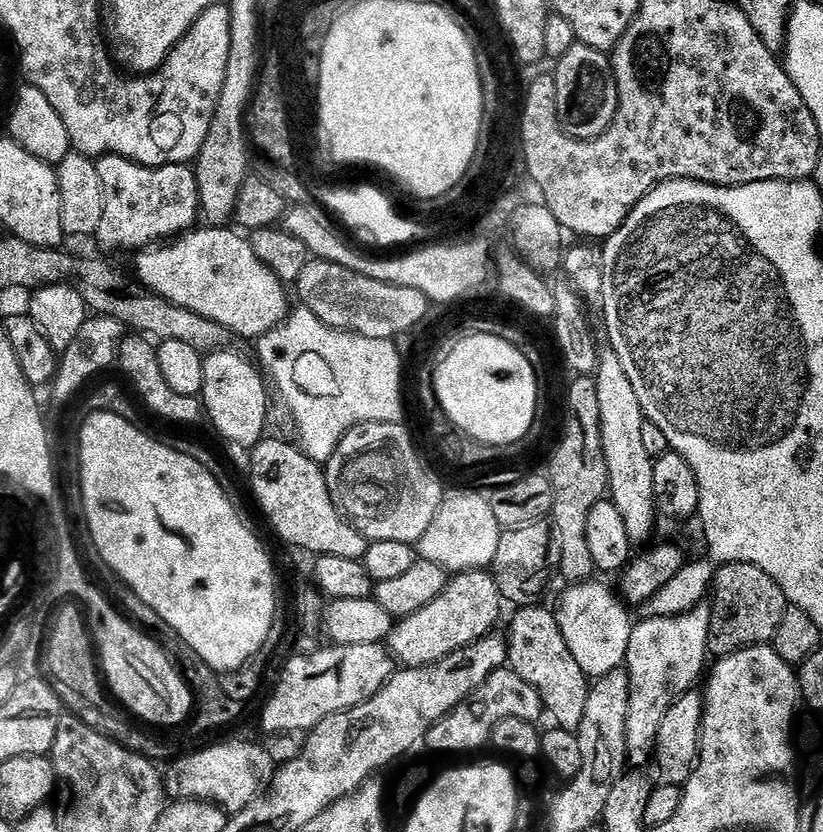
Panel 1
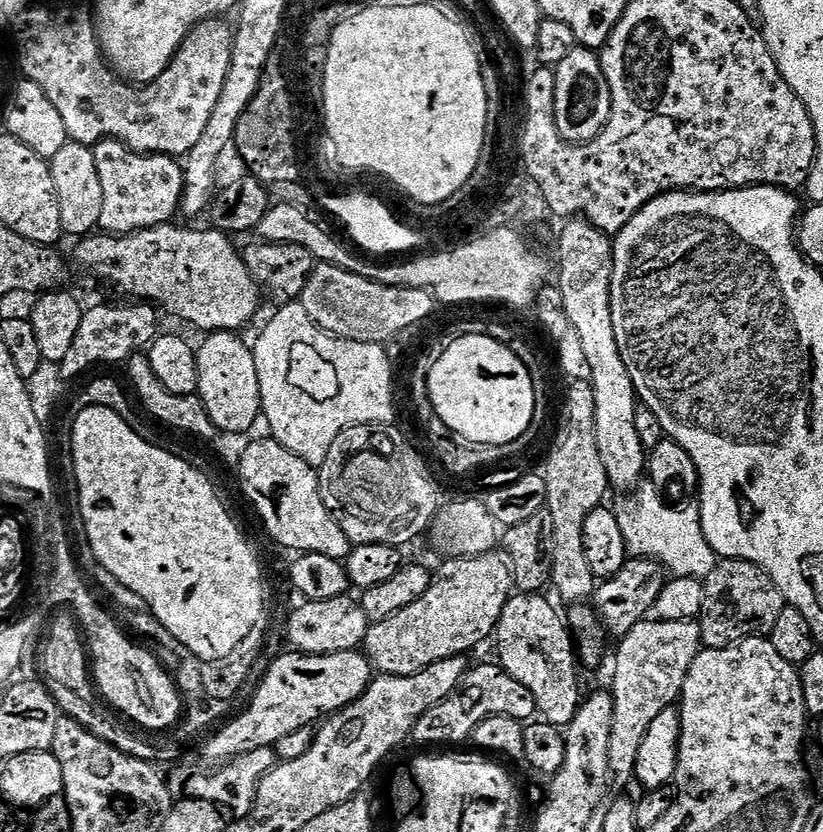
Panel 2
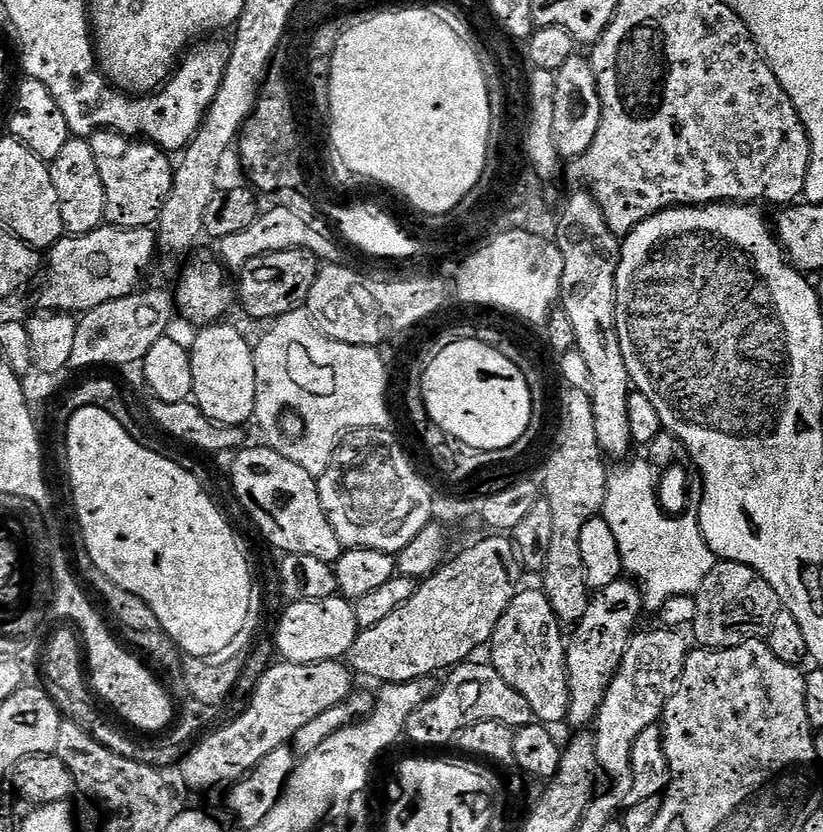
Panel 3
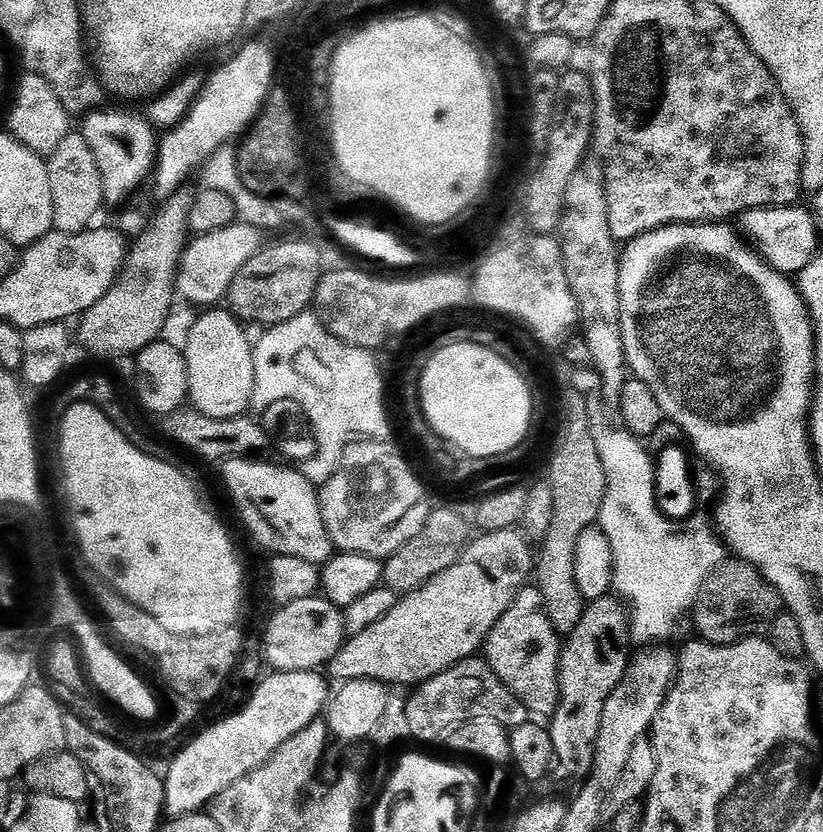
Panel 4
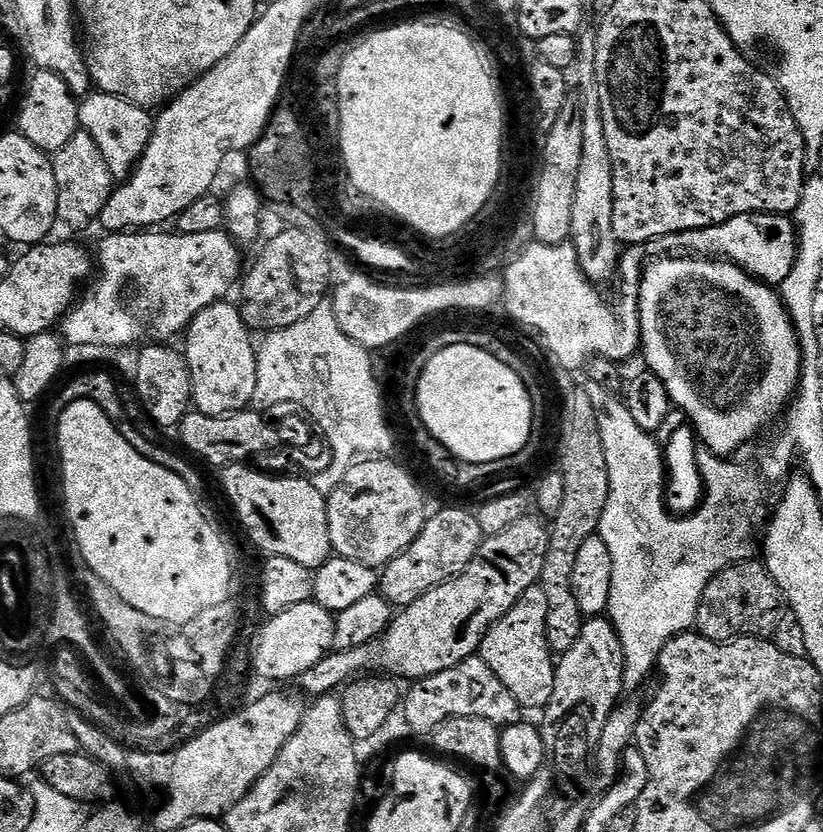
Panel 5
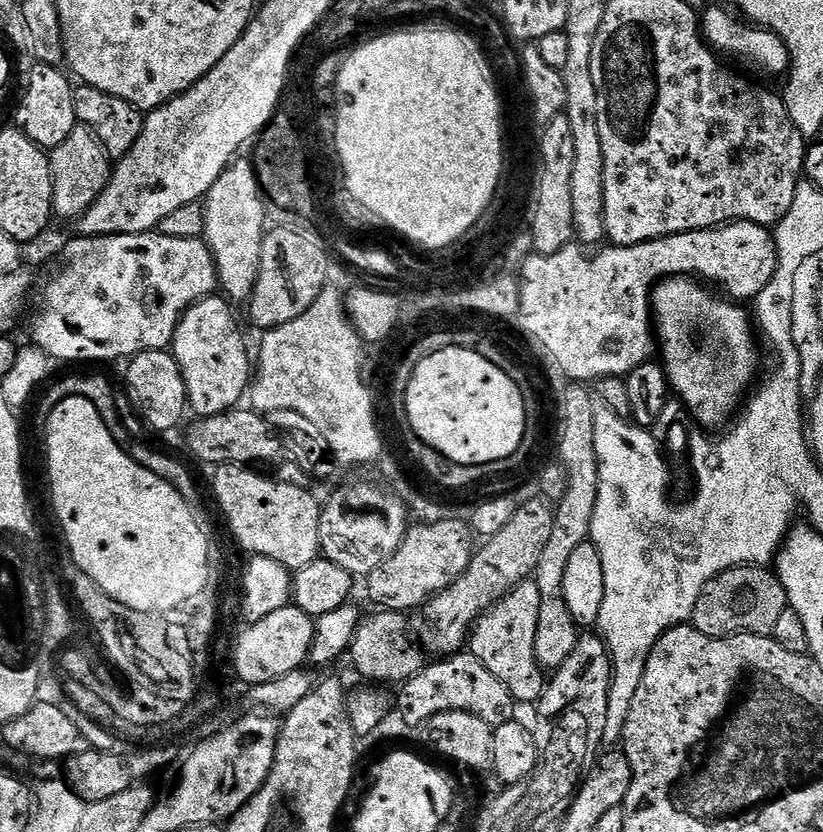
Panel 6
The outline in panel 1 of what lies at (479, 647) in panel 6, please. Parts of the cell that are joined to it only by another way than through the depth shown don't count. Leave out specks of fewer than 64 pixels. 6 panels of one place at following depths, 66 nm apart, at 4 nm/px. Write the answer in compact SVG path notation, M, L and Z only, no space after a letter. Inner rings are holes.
M520 606L515 609L516 612L512 616L512 625L509 626L508 632L506 631L506 643L508 645L508 663L507 667L513 668L518 674L518 678L526 678L526 682L530 682L530 686L534 686L534 690L538 690L538 694L542 698L544 703L544 711L550 717L553 716L555 723L561 728L565 728L568 732L576 732L579 729L582 722L582 714L586 714L586 698L588 697L588 689L590 687L590 679L587 674L582 672L581 667L574 662L574 657L570 652L570 647L566 644L566 640L563 637L562 630L559 628L559 622L557 620L557 613L551 608L536 608L537 606Z

